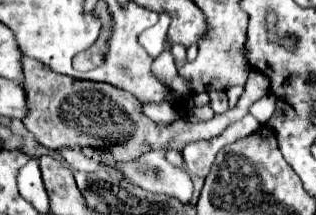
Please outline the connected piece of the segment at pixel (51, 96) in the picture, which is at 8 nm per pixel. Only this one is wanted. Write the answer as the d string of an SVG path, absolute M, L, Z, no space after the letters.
M31 57L23 59L23 75L25 75L23 85L29 99L29 115L25 117L23 123L43 147L47 149L95 147L95 149L109 151L117 163L137 161L143 153L153 149L181 151L181 147L189 141L211 139L231 123L243 119L249 113L249 107L269 91L269 79L265 79L261 71L251 69L245 91L235 107L227 109L223 114L213 115L213 119L209 121L191 123L187 119L177 119L171 125L157 127L155 121L151 121L143 113L141 103L131 93L113 87L109 83L81 81L67 75L59 75L51 71L47 65L43 65L41 61Z

